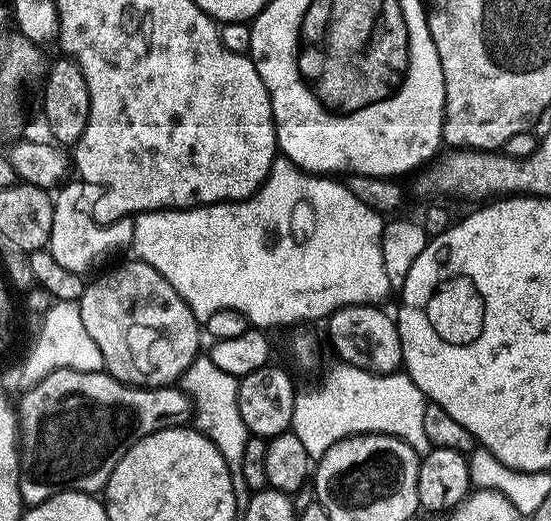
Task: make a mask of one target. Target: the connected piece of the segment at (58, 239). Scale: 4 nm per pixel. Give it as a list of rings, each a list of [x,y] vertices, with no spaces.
[[[80,179],[73,181],[75,182],[65,184],[55,194],[54,224],[51,225],[51,237],[46,249],[63,268],[86,275],[88,271],[102,264],[108,257],[124,249],[126,251],[131,246],[135,220],[128,216],[108,226],[96,223],[85,208],[80,209],[82,197],[88,190],[87,184]]]

